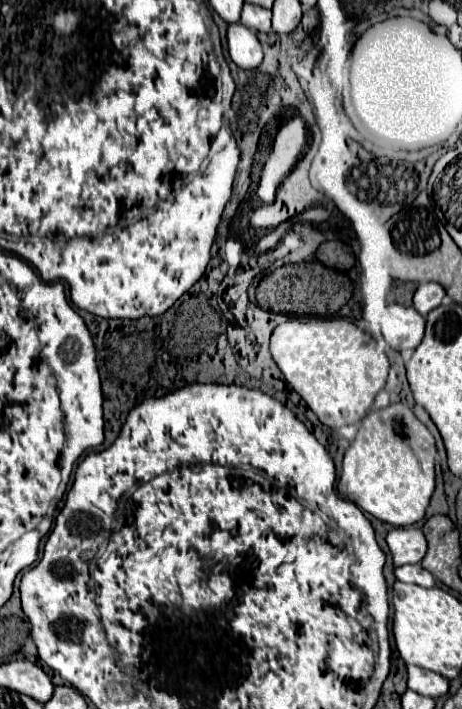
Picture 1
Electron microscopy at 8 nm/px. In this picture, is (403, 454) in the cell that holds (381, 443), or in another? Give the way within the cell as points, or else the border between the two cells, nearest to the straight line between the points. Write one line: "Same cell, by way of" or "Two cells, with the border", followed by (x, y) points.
Same cell, by way of (393, 443)

